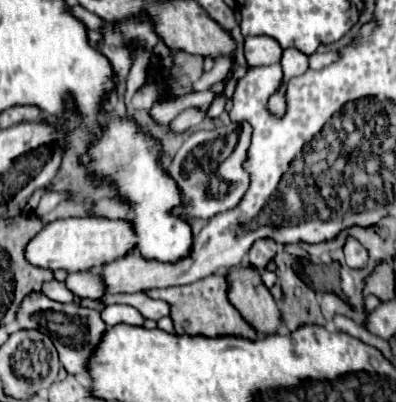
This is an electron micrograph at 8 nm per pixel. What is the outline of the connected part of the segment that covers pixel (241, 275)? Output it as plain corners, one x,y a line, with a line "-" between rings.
242,269
228,275
230,283
230,303
238,309
242,319
250,323
260,337
278,333
282,325
282,315
278,303
270,291
262,285
260,273
256,269

